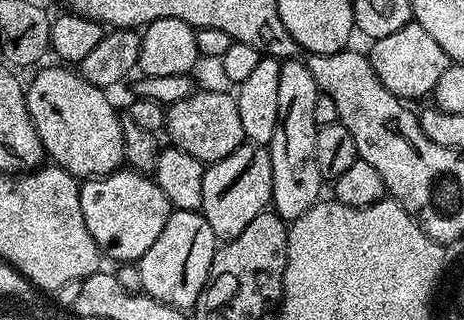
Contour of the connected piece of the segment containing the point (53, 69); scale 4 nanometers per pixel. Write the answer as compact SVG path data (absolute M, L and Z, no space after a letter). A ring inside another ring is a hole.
M64 64L55 65L45 65L40 68L45 68L45 70L37 69L32 83L27 83L26 86L30 120L42 140L45 155L55 165L61 166L78 180L103 178L104 175L121 169L124 162L124 128L122 118L116 115L111 100L107 98L109 95L105 91L99 90L94 84L82 80L82 76L75 69Z

